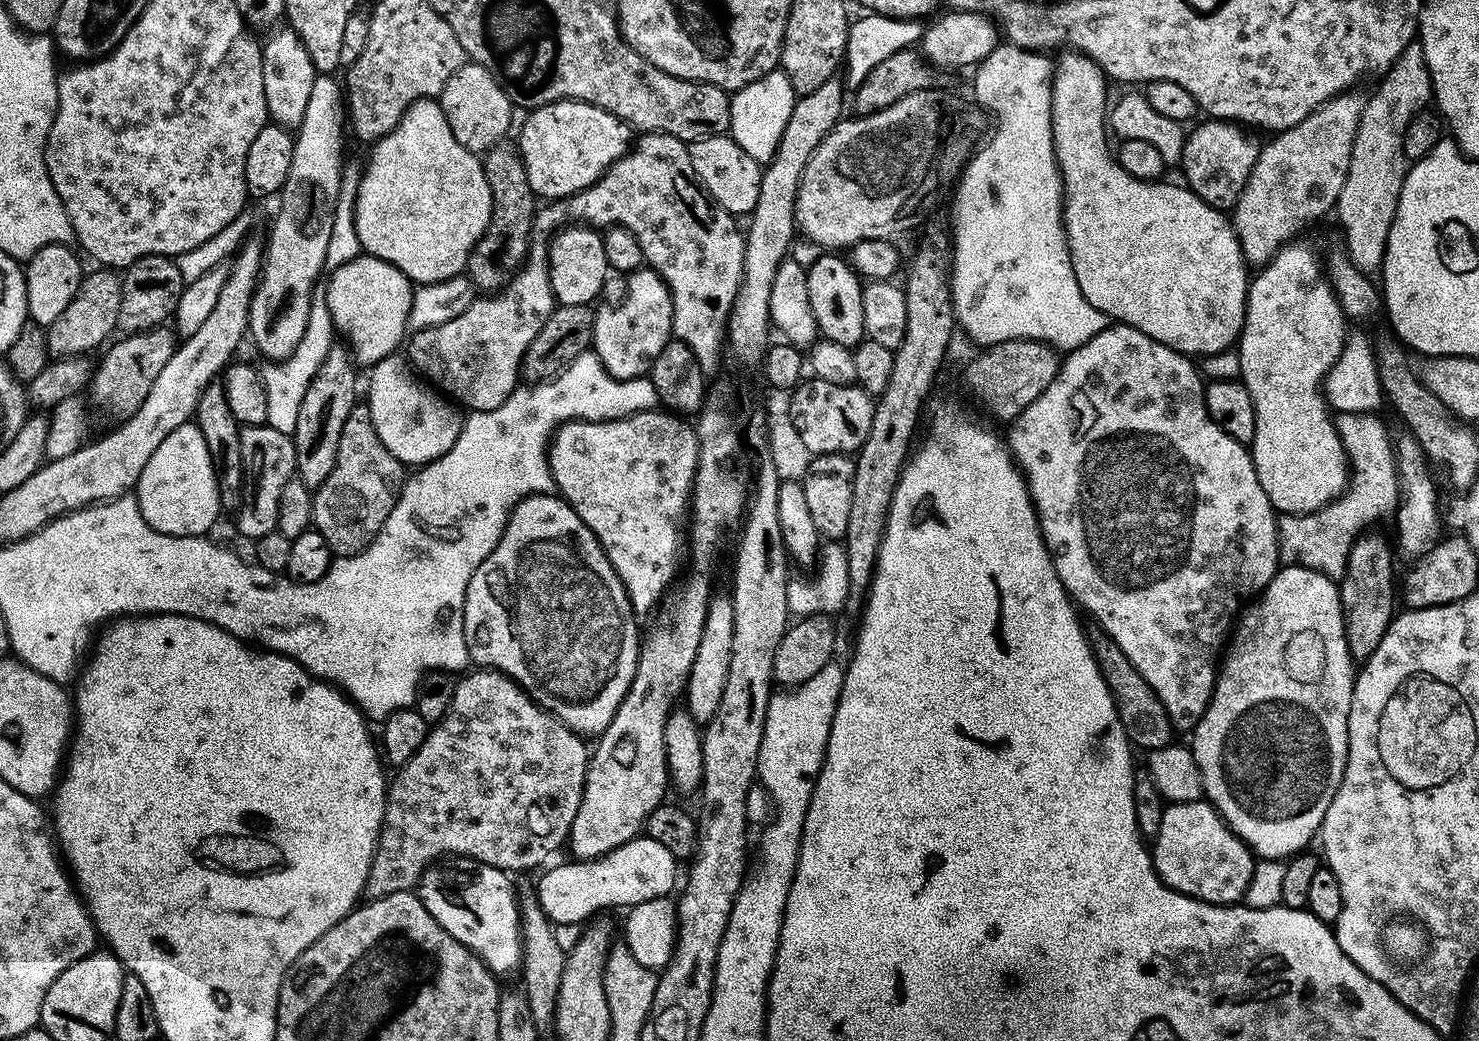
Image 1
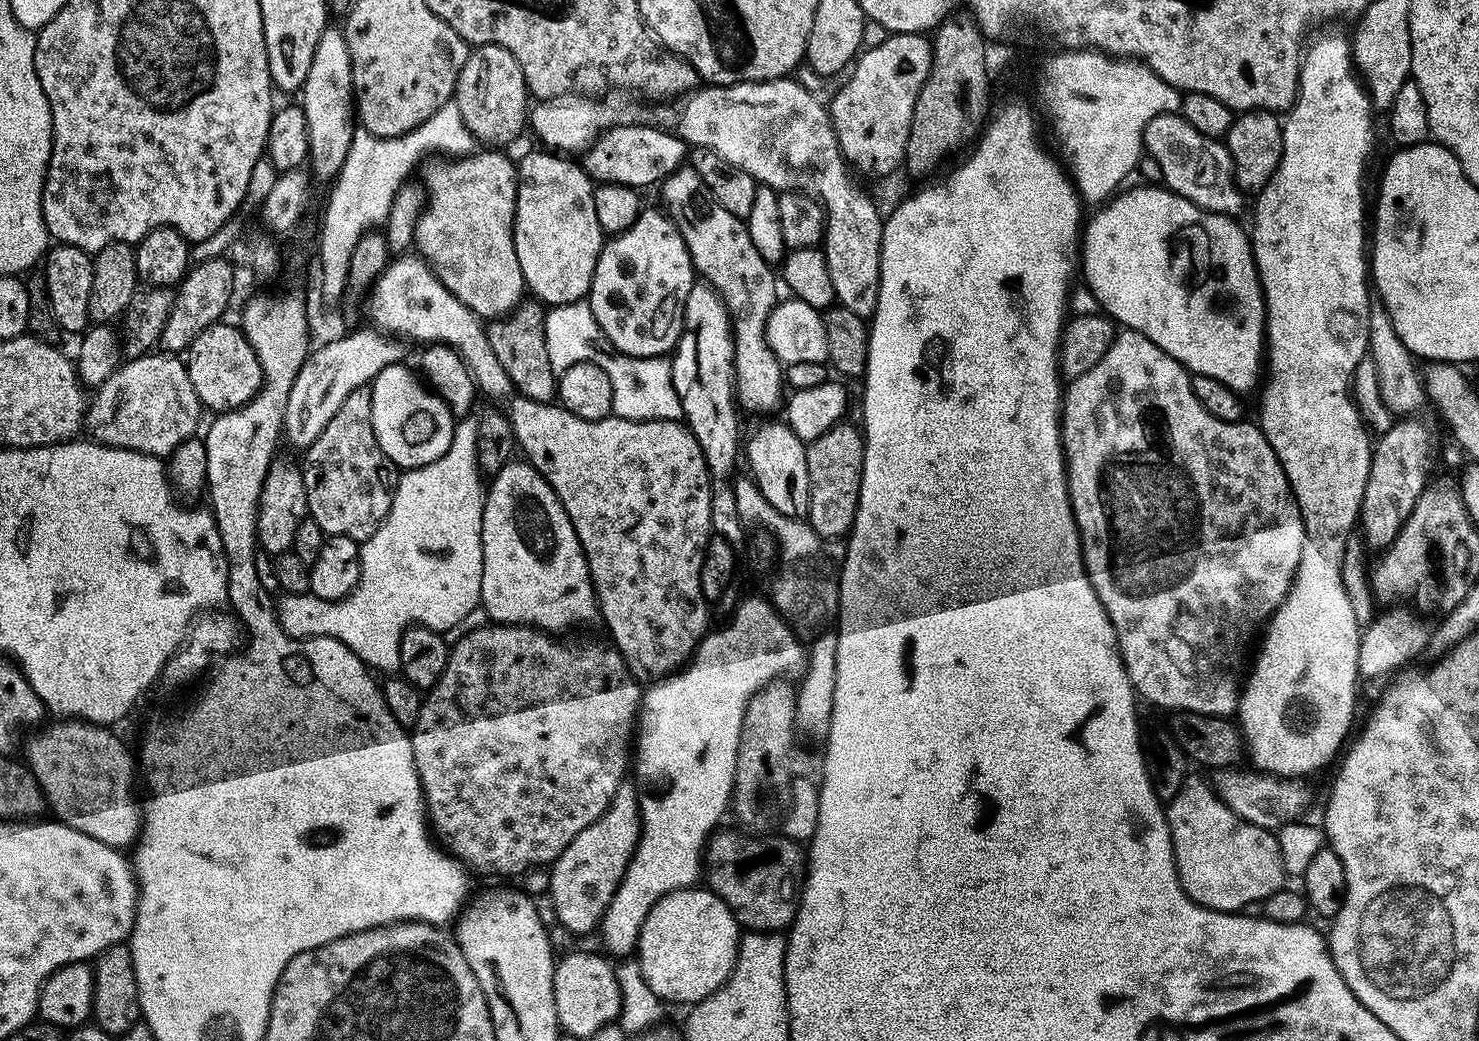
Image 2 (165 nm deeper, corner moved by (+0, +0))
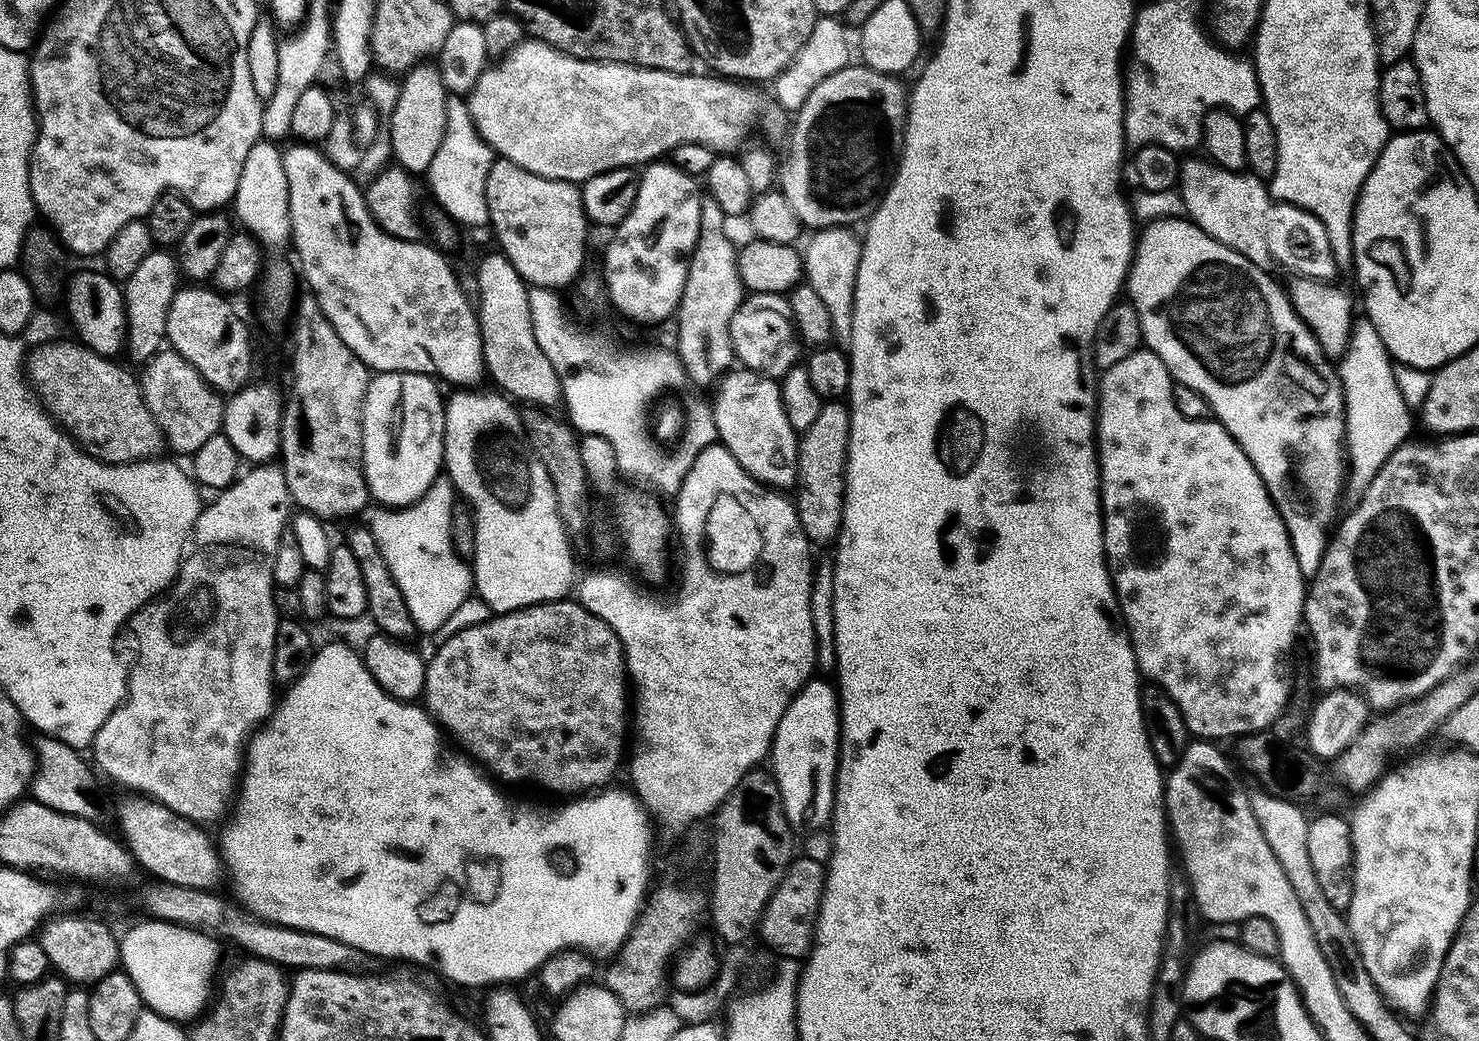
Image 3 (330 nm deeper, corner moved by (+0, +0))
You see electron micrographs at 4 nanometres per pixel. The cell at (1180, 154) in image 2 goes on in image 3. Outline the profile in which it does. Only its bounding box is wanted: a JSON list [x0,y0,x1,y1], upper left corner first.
[1178,159,1340,282]

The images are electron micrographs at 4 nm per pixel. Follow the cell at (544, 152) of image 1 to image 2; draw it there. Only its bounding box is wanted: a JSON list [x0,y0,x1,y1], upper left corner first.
[582,122,686,190]

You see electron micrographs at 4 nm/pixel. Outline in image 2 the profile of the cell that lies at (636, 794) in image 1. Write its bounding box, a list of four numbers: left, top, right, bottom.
[548,782,640,934]

